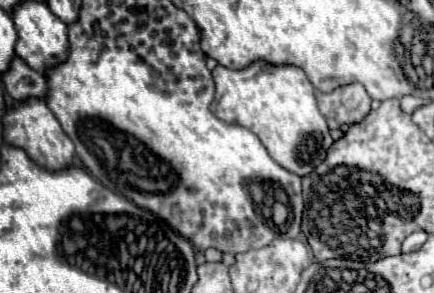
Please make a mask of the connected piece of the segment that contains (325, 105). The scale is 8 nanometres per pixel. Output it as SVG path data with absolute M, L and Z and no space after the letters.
M357 82L337 86L333 92L315 92L315 98L319 112L339 124L361 122L371 110L371 98Z

